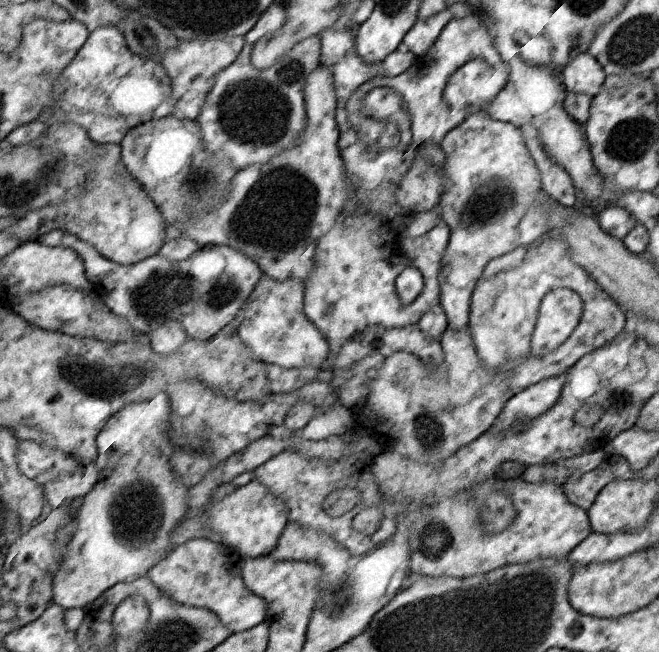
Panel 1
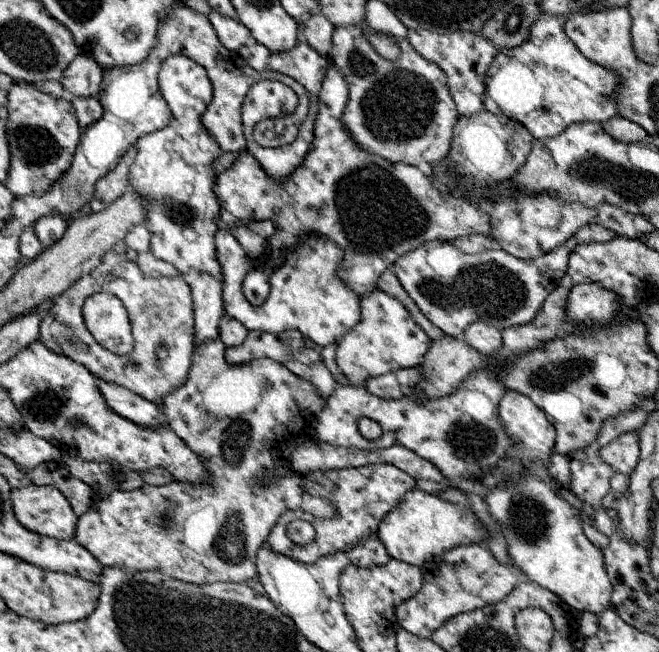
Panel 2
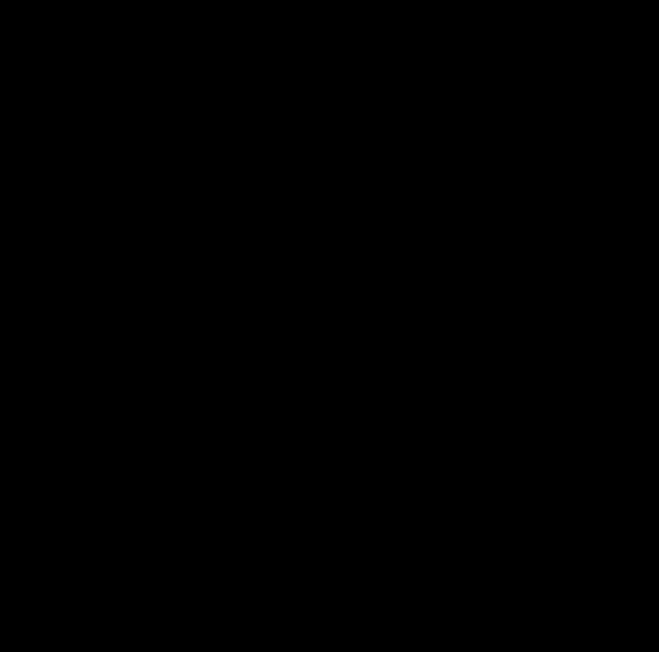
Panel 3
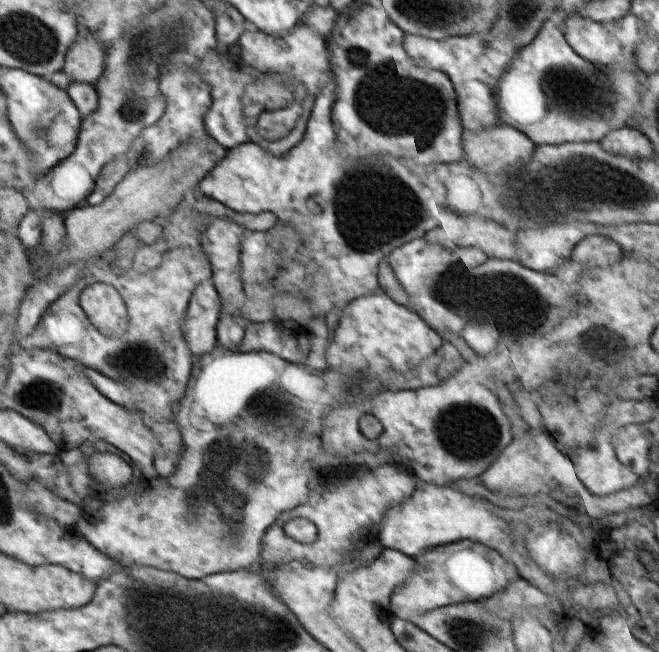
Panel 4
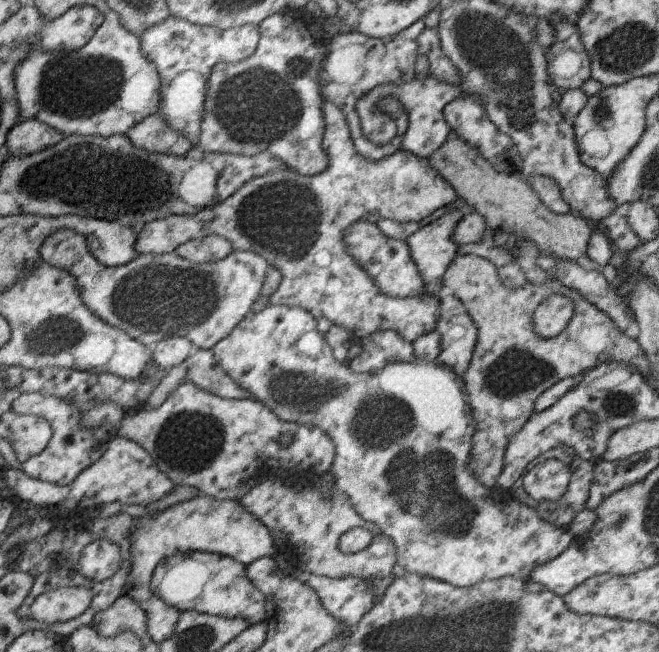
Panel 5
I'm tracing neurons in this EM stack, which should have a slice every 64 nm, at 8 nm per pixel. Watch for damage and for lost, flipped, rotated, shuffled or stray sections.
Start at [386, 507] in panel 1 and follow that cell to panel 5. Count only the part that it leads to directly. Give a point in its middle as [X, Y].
[306, 525]

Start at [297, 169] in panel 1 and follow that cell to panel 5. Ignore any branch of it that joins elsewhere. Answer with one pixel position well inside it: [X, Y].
[297, 223]

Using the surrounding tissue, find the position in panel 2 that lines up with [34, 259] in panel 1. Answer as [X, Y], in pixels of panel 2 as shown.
[618, 253]

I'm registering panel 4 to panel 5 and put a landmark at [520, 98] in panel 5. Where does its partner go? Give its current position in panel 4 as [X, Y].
[135, 89]

